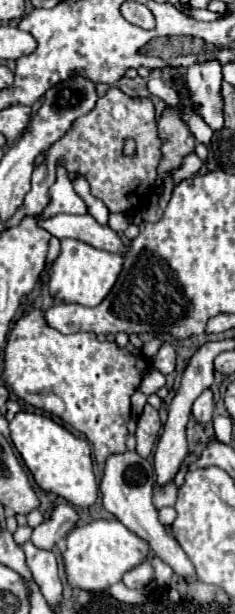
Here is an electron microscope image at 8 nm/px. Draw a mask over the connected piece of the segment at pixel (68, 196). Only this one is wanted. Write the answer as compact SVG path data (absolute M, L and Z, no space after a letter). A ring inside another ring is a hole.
M58 164L58 168L56 168L56 182L48 190L48 198L50 198L50 202L40 216L54 216L54 214L62 214L62 212L64 214L88 214L86 204L74 192L70 176L62 164Z

